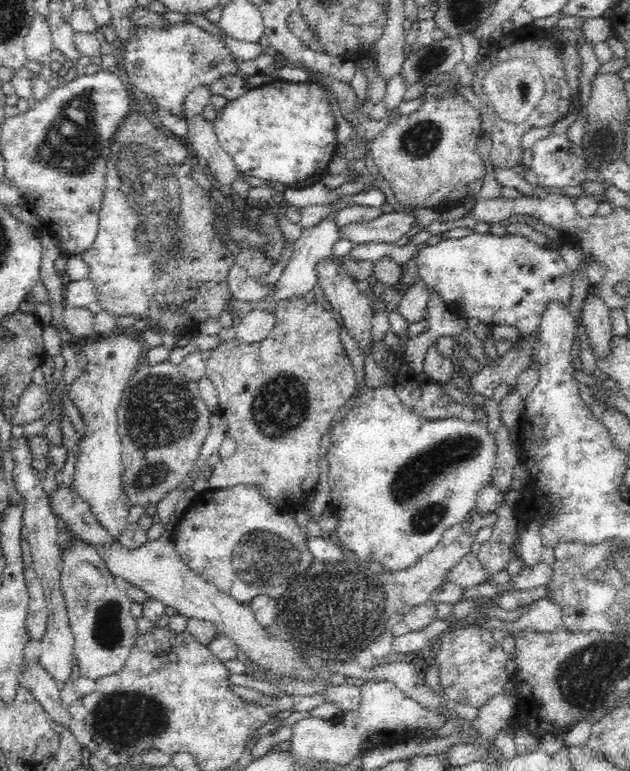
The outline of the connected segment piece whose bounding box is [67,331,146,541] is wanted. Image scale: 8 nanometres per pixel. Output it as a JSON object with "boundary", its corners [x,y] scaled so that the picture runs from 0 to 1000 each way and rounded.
{"boundary":[[[186,429],[176,435],[162,435],[152,441],[138,441],[135,449],[125,454],[132,454],[137,460],[140,477],[108,502],[106,511],[127,533],[137,564],[125,571],[114,630],[124,643],[143,655],[149,671],[178,694],[179,702],[192,700],[203,687],[206,654],[194,634],[195,578],[189,564],[186,529],[208,485],[229,472],[232,450],[217,432],[187,433]]]}

